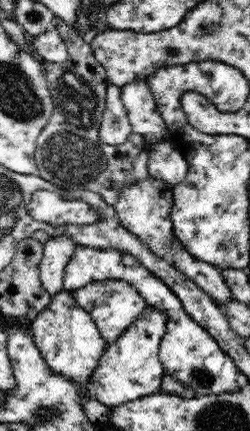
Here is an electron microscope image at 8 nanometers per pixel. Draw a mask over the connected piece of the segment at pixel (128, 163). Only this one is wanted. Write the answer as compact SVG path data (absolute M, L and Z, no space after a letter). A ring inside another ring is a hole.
M55 16L51 25L66 42L68 58L61 63L46 63L43 67L49 80L53 113L37 140L34 153L38 168L36 175L59 187L59 195L63 199L65 191L73 195L79 191L91 191L114 207L117 197L126 186L144 181L148 177L150 145L139 133L129 137L123 145L101 141L99 127L106 106L106 89L111 85L105 68L95 59L92 47L82 41L69 24Z

